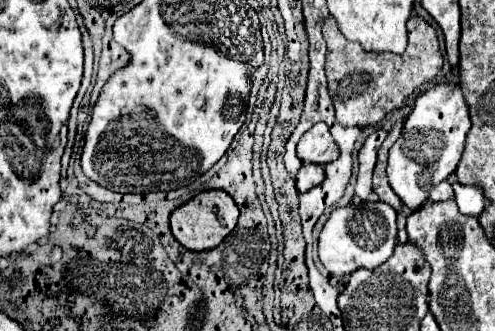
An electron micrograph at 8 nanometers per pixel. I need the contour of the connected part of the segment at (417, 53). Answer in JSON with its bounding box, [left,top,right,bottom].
[323,16,443,128]

